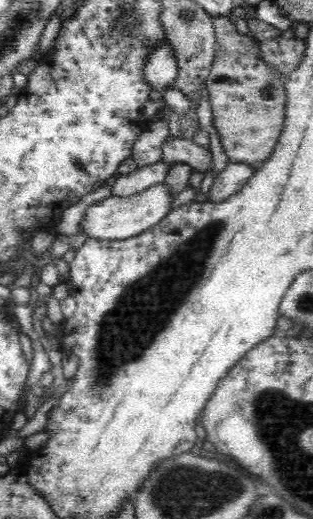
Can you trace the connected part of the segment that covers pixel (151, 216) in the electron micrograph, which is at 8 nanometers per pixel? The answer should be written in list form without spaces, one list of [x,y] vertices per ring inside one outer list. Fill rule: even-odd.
[[[163,181],[130,196],[112,195],[86,209],[80,223],[80,233],[85,233],[85,236],[95,239],[127,239],[142,234],[143,231],[147,231],[161,222],[165,215],[170,213],[171,205],[173,205],[173,192],[171,192],[171,187]]]

